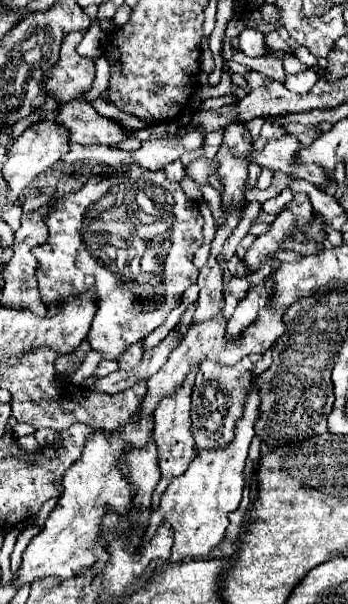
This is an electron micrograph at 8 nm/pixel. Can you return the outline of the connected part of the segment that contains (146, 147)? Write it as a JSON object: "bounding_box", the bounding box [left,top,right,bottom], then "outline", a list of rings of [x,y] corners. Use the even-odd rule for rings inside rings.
{"bounding_box":[134,129,204,171],"outline":[[[190,129],[184,135],[150,137],[134,153],[134,159],[136,159],[136,165],[144,169],[160,171],[164,165],[180,159],[182,153],[198,149],[202,143],[204,143],[204,135],[200,129]]]}

